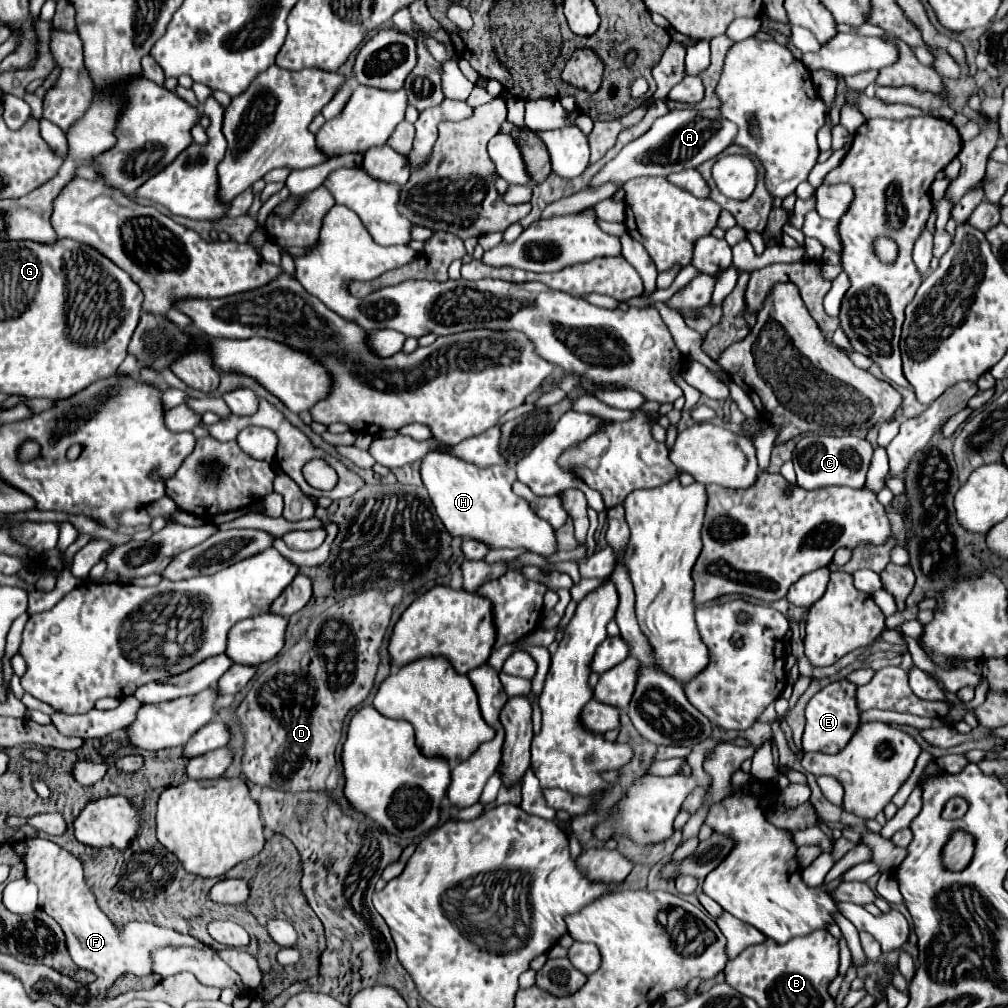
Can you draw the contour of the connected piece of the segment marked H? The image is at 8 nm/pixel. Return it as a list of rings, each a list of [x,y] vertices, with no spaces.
[[[434,451],[422,459],[422,481],[428,489],[428,495],[436,507],[438,517],[446,525],[450,535],[476,539],[488,549],[526,549],[542,557],[554,555],[556,533],[548,521],[544,521],[526,499],[512,493],[512,483],[516,473],[508,465],[496,465],[490,469],[480,469],[472,463],[466,463],[450,453]]]

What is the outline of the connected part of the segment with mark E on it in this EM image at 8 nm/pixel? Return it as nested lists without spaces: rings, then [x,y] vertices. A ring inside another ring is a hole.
[[[832,681],[824,691],[818,691],[806,705],[806,729],[802,749],[814,753],[838,753],[846,747],[858,727],[860,711],[856,709],[856,685],[850,681]]]

